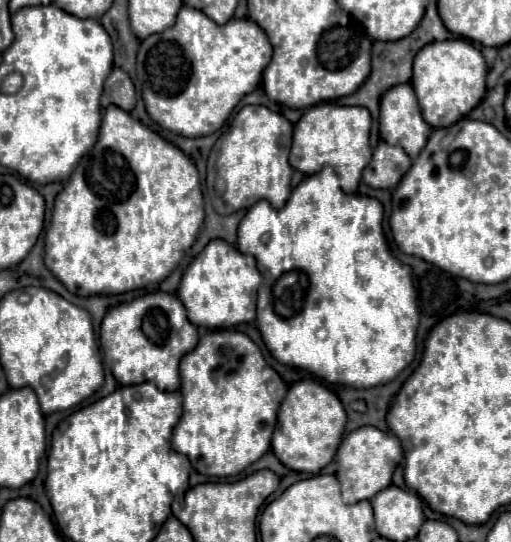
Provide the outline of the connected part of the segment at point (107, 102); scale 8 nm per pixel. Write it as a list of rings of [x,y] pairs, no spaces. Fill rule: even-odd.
[[[113,68],[111,76],[107,78],[107,86],[101,98],[101,106],[119,106],[125,112],[131,112],[135,108],[135,86],[131,82],[131,78],[127,76],[127,72],[123,72],[121,68]]]

